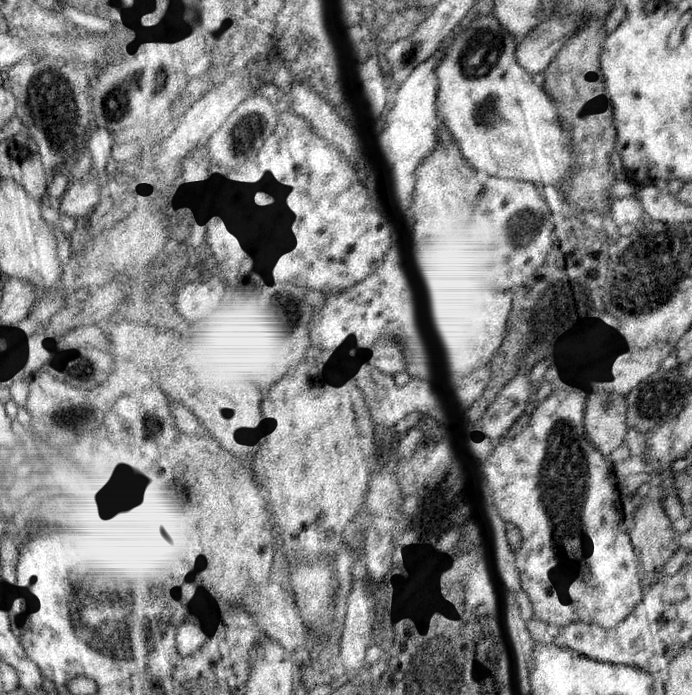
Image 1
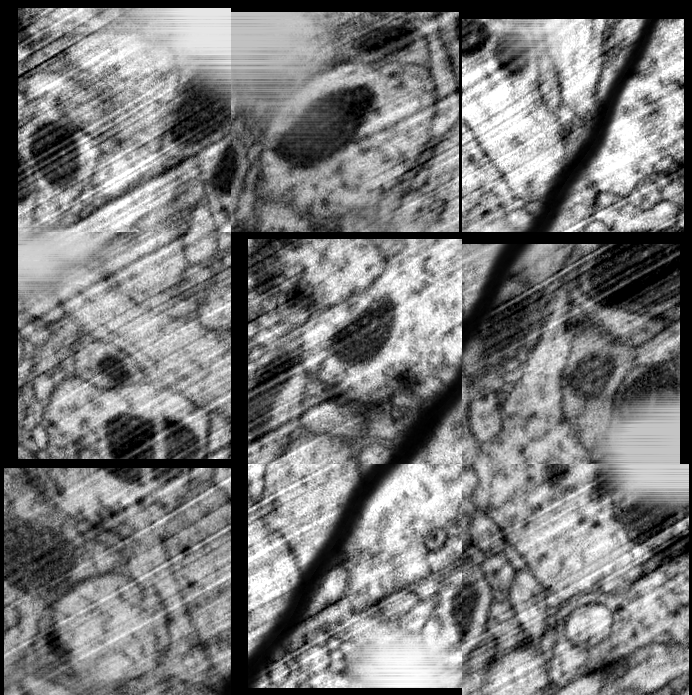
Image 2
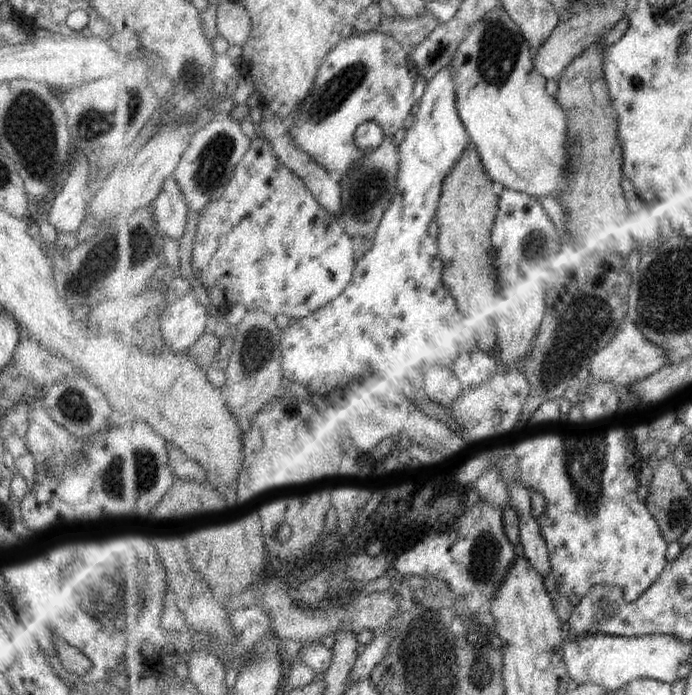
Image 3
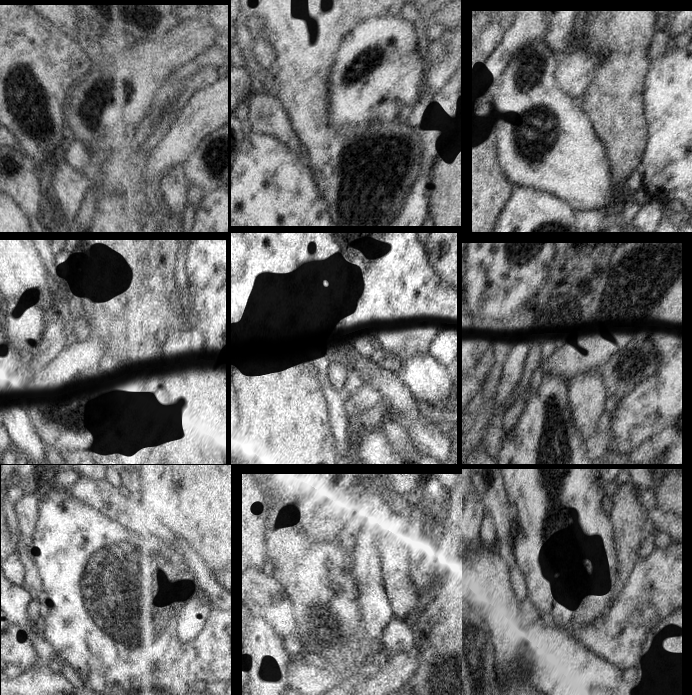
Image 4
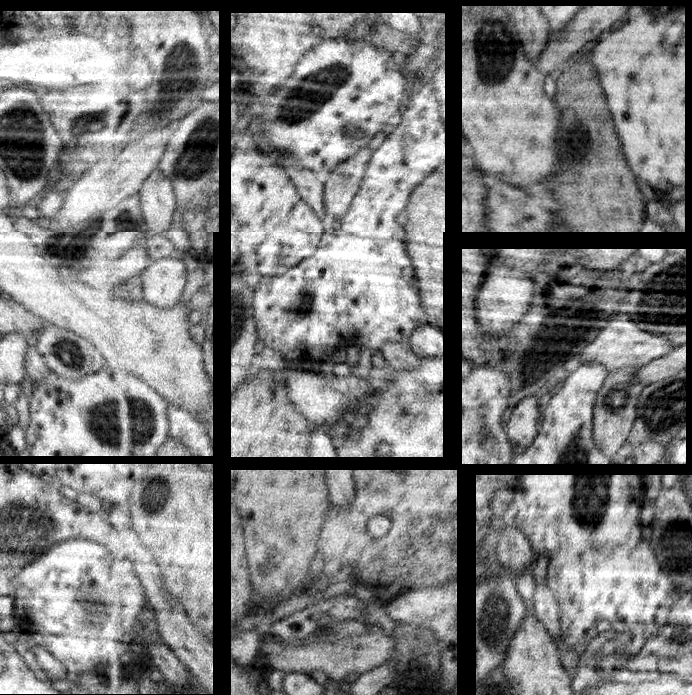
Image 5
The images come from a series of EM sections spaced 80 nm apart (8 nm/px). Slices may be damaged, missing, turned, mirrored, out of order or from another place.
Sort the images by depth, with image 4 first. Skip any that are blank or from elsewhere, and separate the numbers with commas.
4, 1, 3, 5, 2

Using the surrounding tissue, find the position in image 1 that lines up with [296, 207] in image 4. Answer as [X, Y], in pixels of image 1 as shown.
[329, 190]

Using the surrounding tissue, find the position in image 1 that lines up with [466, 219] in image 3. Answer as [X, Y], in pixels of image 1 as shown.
[448, 209]

